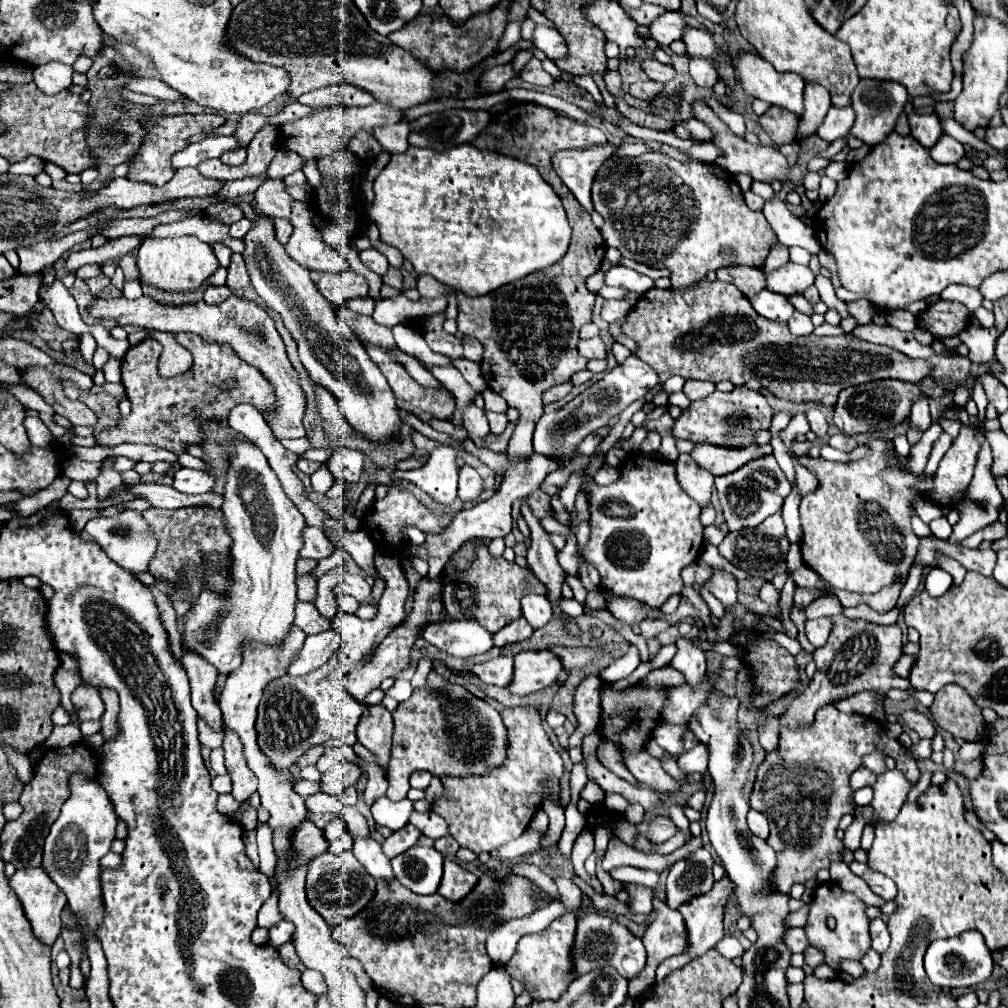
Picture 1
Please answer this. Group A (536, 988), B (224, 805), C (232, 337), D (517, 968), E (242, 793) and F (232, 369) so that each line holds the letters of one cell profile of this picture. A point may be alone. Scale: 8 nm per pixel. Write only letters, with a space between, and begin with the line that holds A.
A D
B
C
E
F

